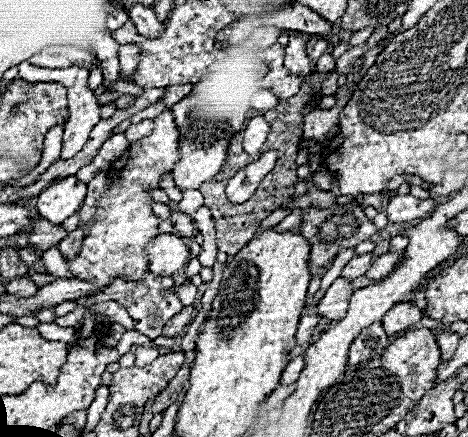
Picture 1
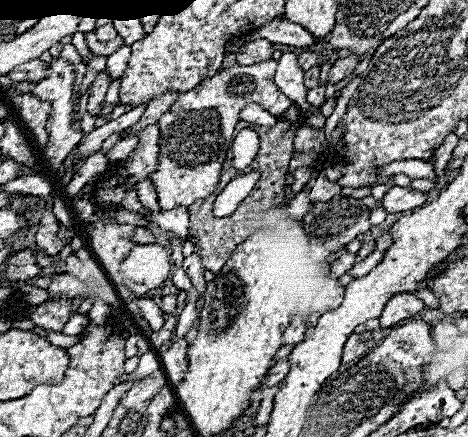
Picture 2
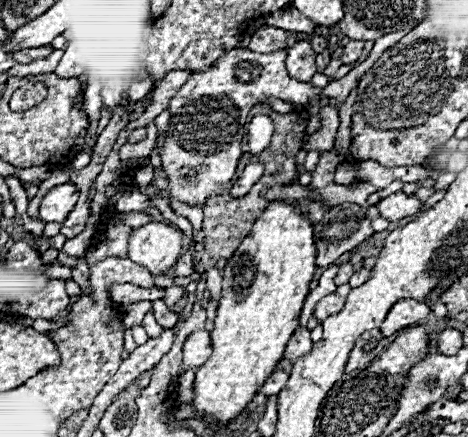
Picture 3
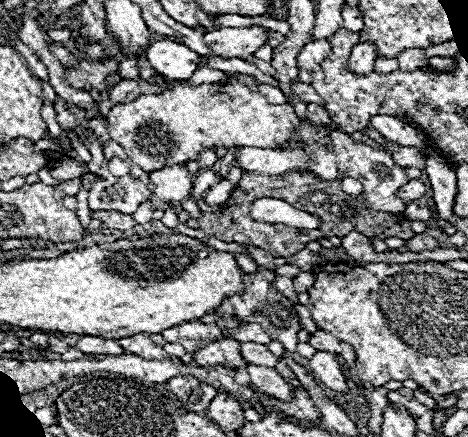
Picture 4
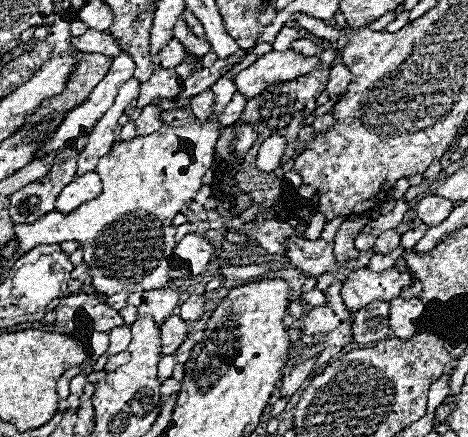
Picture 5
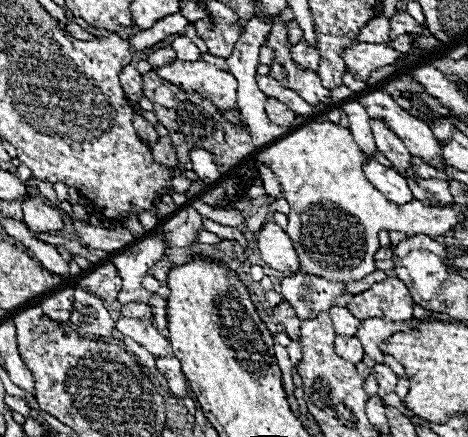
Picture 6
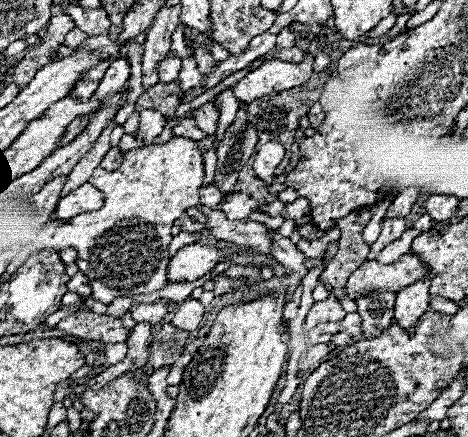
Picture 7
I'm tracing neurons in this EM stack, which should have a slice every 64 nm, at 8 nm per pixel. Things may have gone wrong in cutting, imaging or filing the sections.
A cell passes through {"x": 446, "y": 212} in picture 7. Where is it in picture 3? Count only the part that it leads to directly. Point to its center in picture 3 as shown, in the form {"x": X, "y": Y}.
{"x": 398, "y": 206}

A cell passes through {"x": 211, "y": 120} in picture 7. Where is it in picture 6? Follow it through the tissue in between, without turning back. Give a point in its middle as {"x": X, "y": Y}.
{"x": 277, "y": 113}

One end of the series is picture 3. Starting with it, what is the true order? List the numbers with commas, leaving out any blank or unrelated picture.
3, 2, 1, 4, 6, 5, 7

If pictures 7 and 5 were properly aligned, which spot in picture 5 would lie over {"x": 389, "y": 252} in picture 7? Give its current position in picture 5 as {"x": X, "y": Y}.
{"x": 385, "y": 260}

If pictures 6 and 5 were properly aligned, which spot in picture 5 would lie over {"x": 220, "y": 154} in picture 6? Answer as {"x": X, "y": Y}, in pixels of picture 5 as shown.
{"x": 254, "y": 142}

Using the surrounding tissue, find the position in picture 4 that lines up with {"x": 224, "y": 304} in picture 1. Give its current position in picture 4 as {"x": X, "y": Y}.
{"x": 154, "y": 250}

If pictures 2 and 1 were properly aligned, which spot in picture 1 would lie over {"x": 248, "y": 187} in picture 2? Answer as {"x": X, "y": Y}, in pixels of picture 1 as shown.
{"x": 261, "y": 172}

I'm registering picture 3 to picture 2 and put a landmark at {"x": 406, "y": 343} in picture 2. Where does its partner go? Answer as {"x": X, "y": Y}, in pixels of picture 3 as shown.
{"x": 408, "y": 350}

